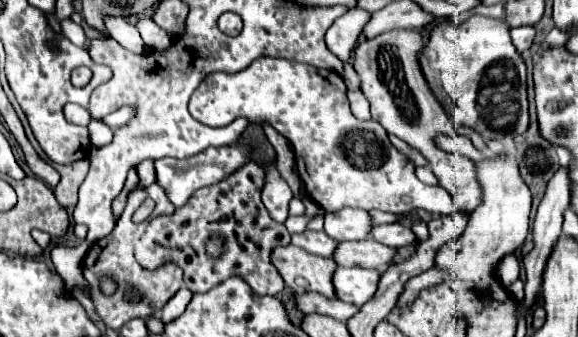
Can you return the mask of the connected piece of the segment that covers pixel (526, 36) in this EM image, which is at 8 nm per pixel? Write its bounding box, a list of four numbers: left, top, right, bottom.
[511,25,535,53]

